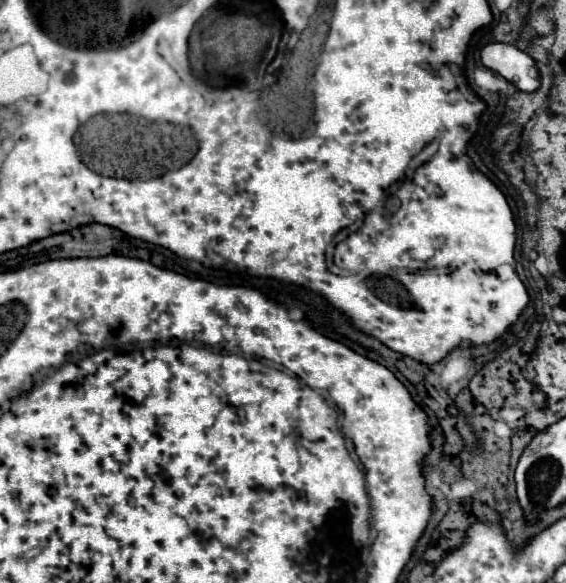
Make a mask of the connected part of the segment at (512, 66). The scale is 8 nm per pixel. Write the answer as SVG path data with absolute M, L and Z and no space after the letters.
M491 43L483 47L481 61L487 69L503 75L509 83L513 83L519 91L533 93L539 89L541 79L535 61L507 43Z

